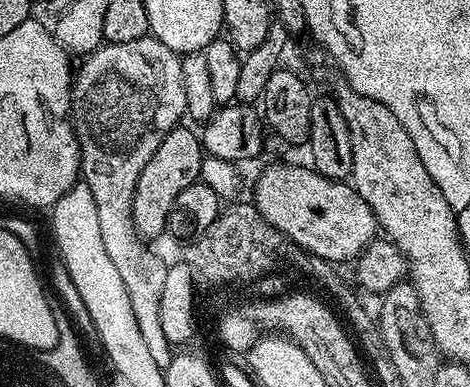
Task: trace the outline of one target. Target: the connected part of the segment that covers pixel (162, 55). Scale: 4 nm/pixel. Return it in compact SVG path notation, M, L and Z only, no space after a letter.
M150 34L137 41L125 43L104 42L96 51L91 52L78 64L71 84L71 126L75 129L75 139L79 142L79 165L82 182L86 183L93 201L97 204L97 218L101 224L101 238L113 265L121 272L125 290L129 293L129 305L133 305L133 317L137 319L137 329L149 348L153 361L161 368L167 368L173 354L172 344L168 343L165 333L161 333L161 288L165 285L167 267L144 242L133 225L133 193L137 189L137 177L149 162L149 157L157 153L157 145L174 127L184 122L185 85L181 85L181 56L169 45L161 45Z

